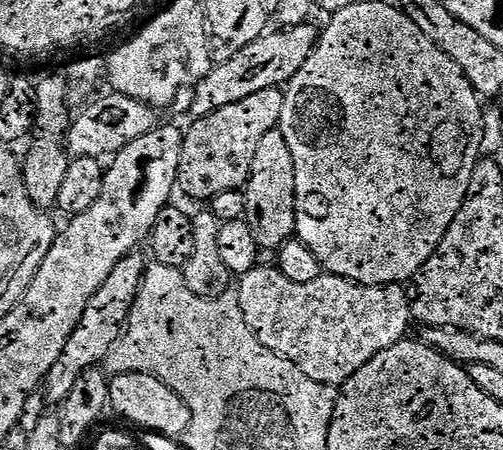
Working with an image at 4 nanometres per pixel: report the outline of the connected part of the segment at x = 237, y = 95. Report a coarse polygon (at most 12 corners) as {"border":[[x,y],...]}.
{"border":[[305,22],[262,34],[208,72],[191,115],[293,80],[316,50]]}

